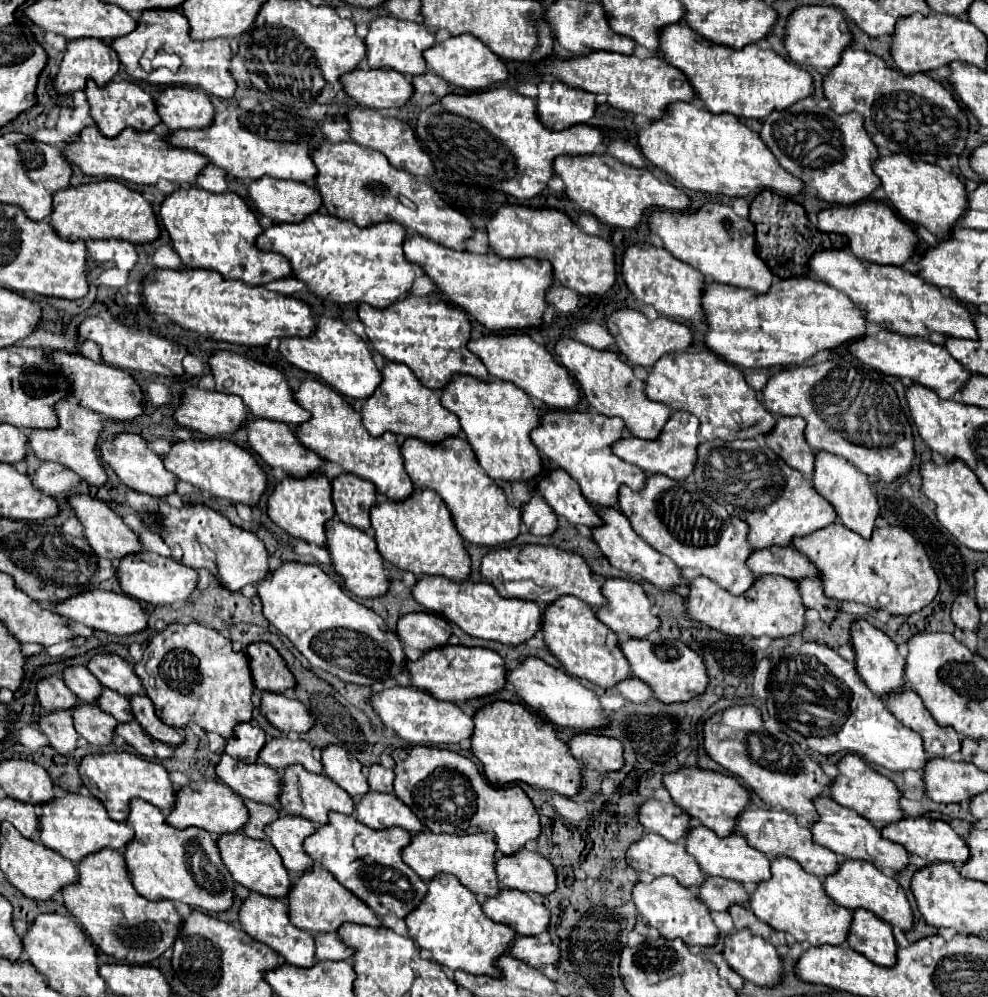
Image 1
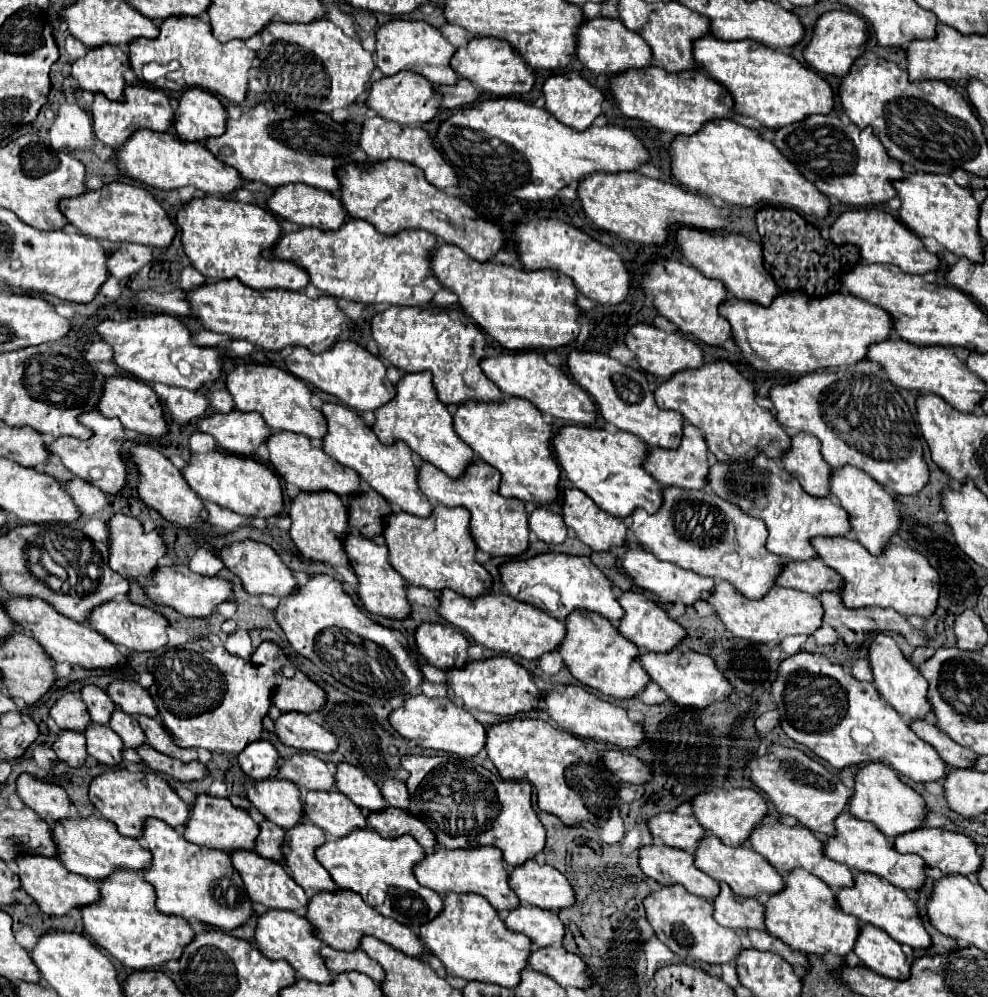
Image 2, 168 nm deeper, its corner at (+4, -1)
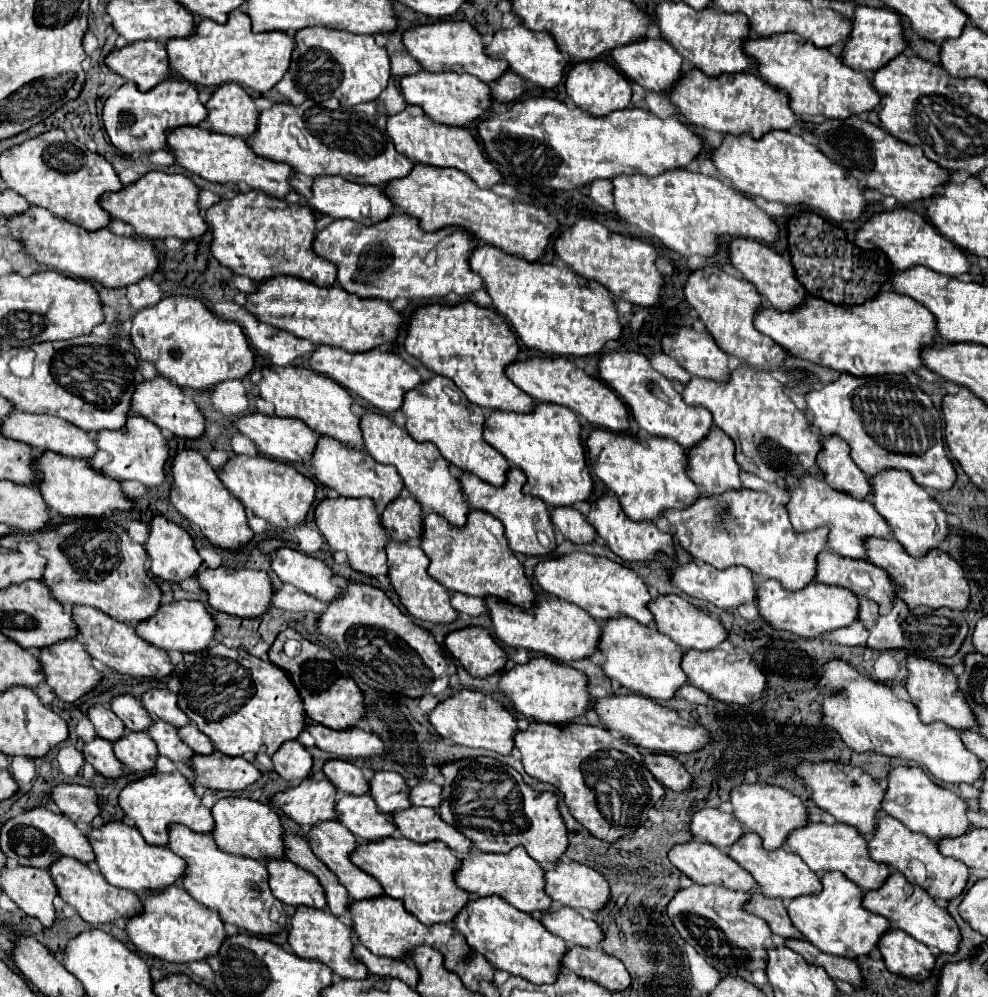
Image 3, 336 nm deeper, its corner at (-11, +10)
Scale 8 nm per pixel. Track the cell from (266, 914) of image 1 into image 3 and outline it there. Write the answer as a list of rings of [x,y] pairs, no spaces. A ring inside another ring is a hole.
[[[299,906],[297,912],[291,916],[289,924],[289,946],[299,958],[307,960],[319,960],[325,966],[329,966],[335,976],[339,978],[351,978],[351,980],[363,980],[369,976],[367,966],[363,966],[353,956],[353,930],[345,926],[337,916],[325,910],[311,910],[307,906]]]

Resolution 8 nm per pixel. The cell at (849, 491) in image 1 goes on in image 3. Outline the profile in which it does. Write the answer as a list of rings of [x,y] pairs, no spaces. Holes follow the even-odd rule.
[[[901,470],[879,472],[879,476],[871,478],[871,486],[873,506],[891,526],[895,540],[899,540],[911,556],[921,556],[931,548],[939,548],[941,542],[949,536],[949,522],[945,510],[933,496],[929,496],[919,484],[915,484],[915,480],[907,476],[907,472]]]

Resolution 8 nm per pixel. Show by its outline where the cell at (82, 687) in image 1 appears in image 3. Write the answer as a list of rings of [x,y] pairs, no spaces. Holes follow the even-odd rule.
[[[131,694],[117,696],[111,702],[111,710],[123,720],[129,732],[147,732],[153,724],[153,718],[149,716],[149,712],[145,712],[143,704],[137,702]]]

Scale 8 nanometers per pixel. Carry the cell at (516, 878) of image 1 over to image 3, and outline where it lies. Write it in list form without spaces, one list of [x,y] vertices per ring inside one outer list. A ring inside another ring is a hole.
[[[557,862],[553,870],[545,872],[545,878],[547,878],[547,886],[545,886],[547,896],[553,902],[569,906],[569,908],[585,908],[589,912],[599,912],[611,898],[607,880],[593,868],[579,862]]]

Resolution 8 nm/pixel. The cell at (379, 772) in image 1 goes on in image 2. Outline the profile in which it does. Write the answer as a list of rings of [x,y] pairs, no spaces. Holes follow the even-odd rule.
[[[386,779],[380,783],[380,793],[384,795],[384,801],[390,807],[400,807],[408,809],[408,791],[406,785],[398,779]]]

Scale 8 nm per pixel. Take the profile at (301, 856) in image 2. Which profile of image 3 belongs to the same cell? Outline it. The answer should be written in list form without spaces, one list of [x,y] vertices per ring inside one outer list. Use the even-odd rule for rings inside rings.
[[[331,820],[331,822],[319,822],[315,824],[309,834],[307,834],[307,840],[309,840],[309,846],[313,850],[313,854],[325,862],[327,868],[331,868],[331,872],[339,878],[339,882],[347,888],[349,896],[353,900],[371,900],[371,898],[379,898],[383,896],[383,888],[381,884],[369,876],[367,872],[363,872],[361,868],[357,868],[353,862],[351,862],[351,854],[355,852],[355,846],[357,846],[357,838],[337,820]]]

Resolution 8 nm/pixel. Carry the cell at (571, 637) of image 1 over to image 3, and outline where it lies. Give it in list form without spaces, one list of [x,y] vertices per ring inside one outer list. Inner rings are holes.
[[[627,616],[607,620],[603,624],[599,650],[605,656],[603,672],[635,694],[647,696],[651,700],[671,700],[675,692],[687,684],[687,676],[681,670],[685,648],[677,646],[669,636],[657,632],[653,626],[643,626]]]

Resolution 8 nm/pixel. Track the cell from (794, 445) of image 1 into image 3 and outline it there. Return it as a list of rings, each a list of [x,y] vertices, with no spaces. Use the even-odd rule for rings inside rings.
[[[831,436],[823,442],[823,450],[819,452],[819,466],[829,486],[851,494],[857,500],[871,496],[869,478],[859,472],[859,468],[849,456],[845,440],[841,440],[839,436]]]

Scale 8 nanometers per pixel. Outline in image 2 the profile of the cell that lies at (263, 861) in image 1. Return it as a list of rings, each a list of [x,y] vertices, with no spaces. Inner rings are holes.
[[[238,849],[230,853],[230,859],[234,863],[234,869],[240,873],[248,897],[252,901],[262,903],[268,909],[288,909],[288,911],[296,911],[308,905],[308,897],[304,897],[304,889],[294,883],[294,879],[286,873],[286,869],[280,863],[272,859],[264,859],[256,851],[246,851],[246,849]]]

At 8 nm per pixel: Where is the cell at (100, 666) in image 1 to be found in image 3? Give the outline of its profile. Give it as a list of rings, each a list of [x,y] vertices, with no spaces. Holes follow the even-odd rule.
[[[155,688],[145,692],[141,702],[153,718],[159,718],[175,728],[183,728],[183,724],[189,724],[185,712],[181,712],[181,708],[177,706],[177,696],[167,688]]]

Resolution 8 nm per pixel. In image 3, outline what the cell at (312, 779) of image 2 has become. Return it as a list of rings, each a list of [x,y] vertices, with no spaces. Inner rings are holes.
[[[329,760],[323,766],[325,776],[329,782],[343,794],[353,794],[353,796],[363,796],[369,792],[369,782],[365,780],[363,772],[359,766],[347,760]]]

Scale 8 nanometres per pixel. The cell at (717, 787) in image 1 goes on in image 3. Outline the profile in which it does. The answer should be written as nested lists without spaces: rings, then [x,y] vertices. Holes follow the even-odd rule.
[[[741,784],[731,792],[731,804],[735,808],[735,818],[743,824],[745,830],[755,832],[763,838],[763,846],[767,850],[783,848],[789,832],[795,828],[803,828],[809,824],[809,814],[805,804],[791,792],[769,786],[769,784]]]

